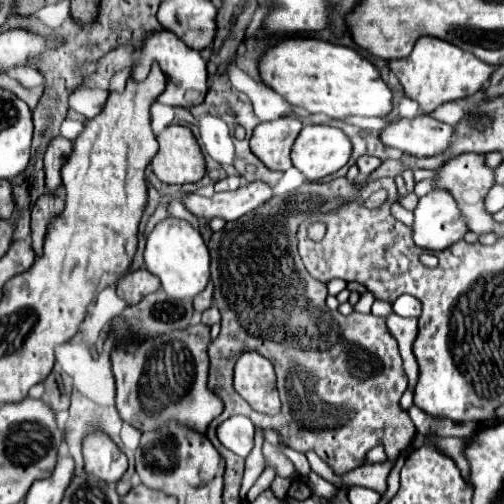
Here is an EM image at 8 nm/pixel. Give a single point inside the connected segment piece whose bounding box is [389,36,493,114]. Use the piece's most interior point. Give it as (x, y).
(436, 72)

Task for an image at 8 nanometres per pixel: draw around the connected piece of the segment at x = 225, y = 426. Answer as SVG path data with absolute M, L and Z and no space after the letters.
M231 416L217 428L221 444L241 458L247 458L253 450L253 434L255 426L247 416Z

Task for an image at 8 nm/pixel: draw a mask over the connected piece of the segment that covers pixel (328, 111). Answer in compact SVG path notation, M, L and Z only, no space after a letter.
M287 38L267 50L261 58L259 72L263 82L281 94L289 104L311 114L325 114L329 118L385 118L393 110L393 94L383 82L379 70L347 46L329 44L317 38Z

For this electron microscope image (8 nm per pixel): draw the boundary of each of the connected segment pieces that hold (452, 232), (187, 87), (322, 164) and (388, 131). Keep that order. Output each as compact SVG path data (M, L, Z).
M433 190L427 196L419 198L413 214L413 242L425 250L443 250L463 240L467 232L459 208L449 192Z
M169 30L151 34L143 44L141 58L155 58L167 78L167 88L157 98L157 102L167 106L183 106L183 108L191 108L203 102L207 94L207 64L197 50L187 48L187 44L183 44L183 40L179 40L175 34L171 34Z
M307 124L291 150L293 166L311 182L335 174L349 158L351 140L343 130L325 124Z
M431 116L415 120L397 120L381 132L383 144L399 148L411 156L437 156L453 144L455 128Z

